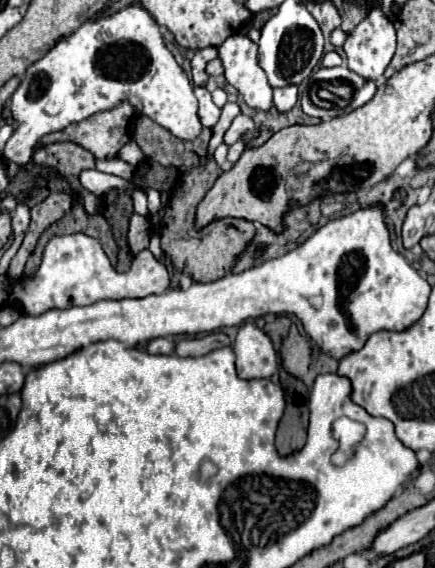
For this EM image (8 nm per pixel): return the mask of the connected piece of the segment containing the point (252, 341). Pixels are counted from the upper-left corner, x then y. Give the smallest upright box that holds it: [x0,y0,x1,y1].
[233,322,279,378]

